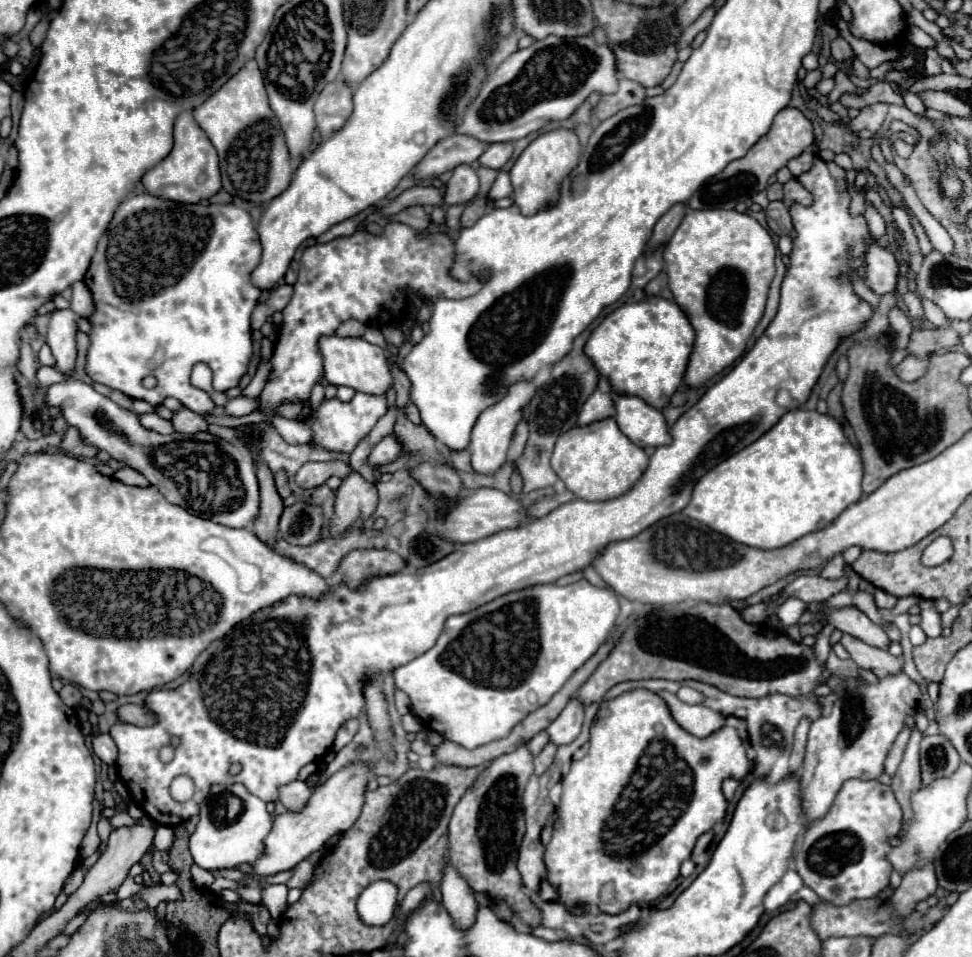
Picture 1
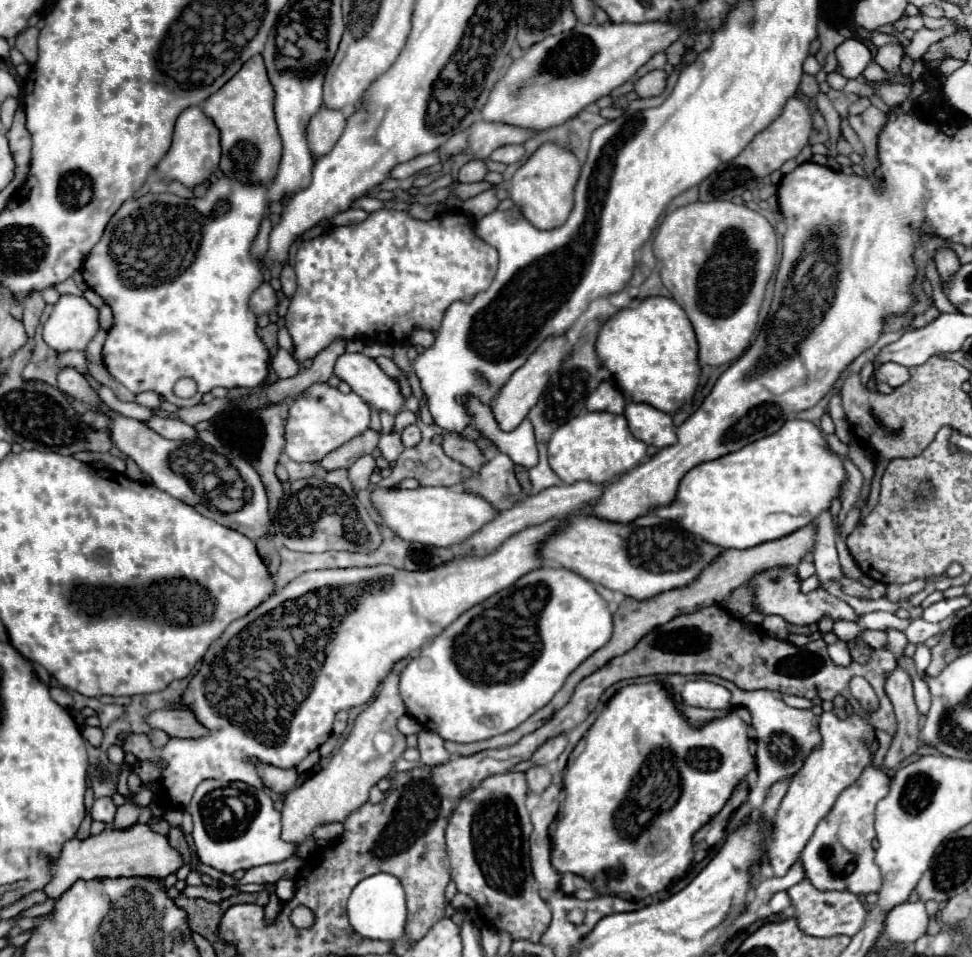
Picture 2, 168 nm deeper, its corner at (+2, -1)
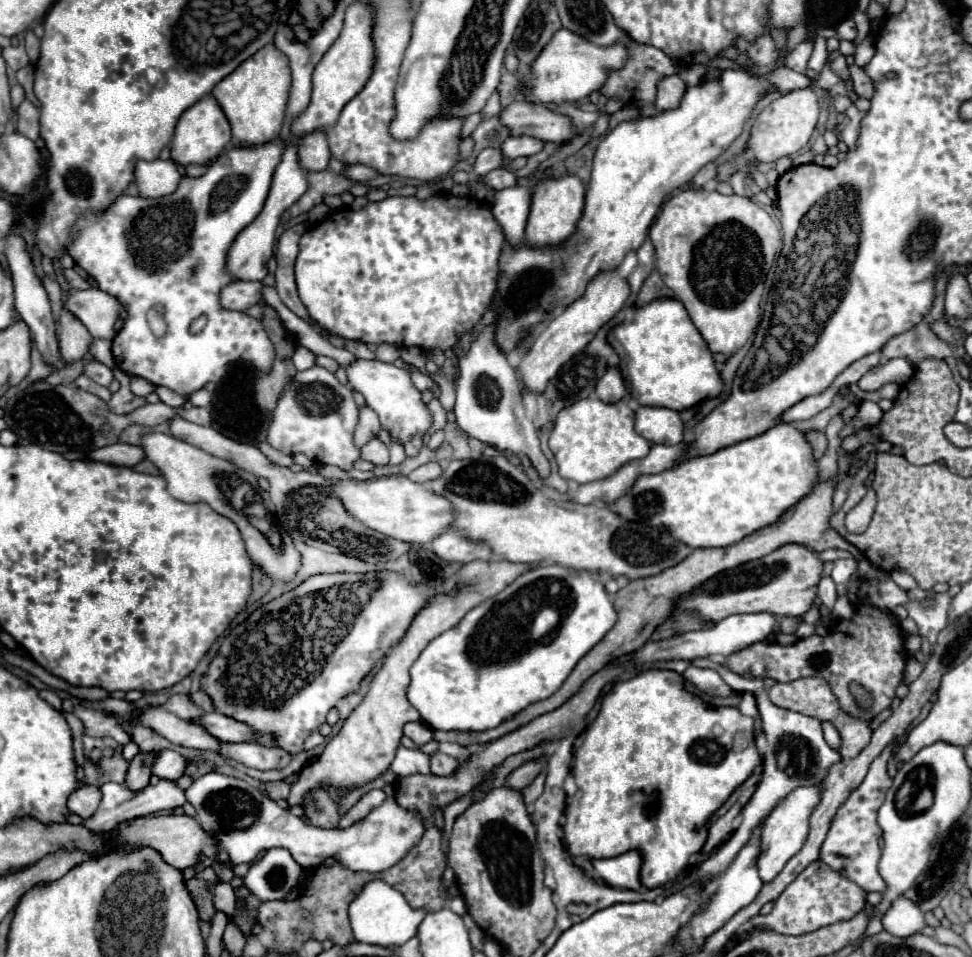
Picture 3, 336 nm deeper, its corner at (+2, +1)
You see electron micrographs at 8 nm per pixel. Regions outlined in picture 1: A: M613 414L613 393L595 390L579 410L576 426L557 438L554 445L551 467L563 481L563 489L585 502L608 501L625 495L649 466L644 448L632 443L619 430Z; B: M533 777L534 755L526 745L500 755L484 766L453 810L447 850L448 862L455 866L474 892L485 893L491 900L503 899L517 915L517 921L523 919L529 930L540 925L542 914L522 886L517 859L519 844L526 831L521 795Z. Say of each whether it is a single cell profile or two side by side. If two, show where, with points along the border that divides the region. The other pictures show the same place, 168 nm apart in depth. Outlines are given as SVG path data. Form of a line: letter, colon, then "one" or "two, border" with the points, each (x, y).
A: two, border (612, 417), (608, 416), (589, 424), (576, 426)
B: one

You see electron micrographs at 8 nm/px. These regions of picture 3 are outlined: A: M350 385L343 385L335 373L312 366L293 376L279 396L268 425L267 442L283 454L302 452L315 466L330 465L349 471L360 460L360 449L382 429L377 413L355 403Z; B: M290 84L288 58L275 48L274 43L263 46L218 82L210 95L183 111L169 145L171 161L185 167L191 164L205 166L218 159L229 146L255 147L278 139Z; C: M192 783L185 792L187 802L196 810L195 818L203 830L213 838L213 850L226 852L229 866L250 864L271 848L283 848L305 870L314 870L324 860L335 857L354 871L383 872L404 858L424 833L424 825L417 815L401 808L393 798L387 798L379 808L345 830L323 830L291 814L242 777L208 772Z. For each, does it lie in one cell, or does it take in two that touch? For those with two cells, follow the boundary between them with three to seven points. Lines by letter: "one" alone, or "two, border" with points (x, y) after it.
A: two, border (360, 408), (358, 420), (352, 433), (353, 443), (360, 448)
B: two, border (210, 95), (224, 113), (230, 127), (229, 145)
C: one

